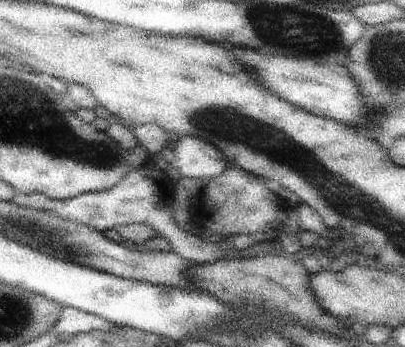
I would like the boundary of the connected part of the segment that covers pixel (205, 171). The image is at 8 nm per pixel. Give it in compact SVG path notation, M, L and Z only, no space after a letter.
M197 136L174 138L172 148L175 167L189 179L208 181L220 176L228 164L228 158L216 145Z

